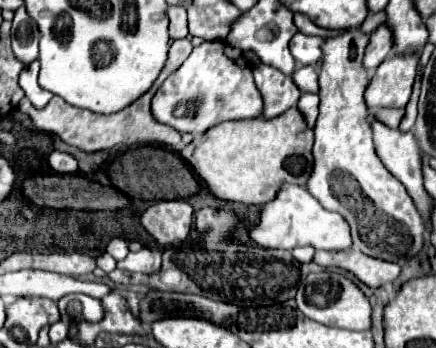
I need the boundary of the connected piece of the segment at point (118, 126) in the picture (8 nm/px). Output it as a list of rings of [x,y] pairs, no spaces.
[[[174,40],[170,50],[168,50],[168,60],[160,72],[160,76],[156,78],[156,82],[152,84],[152,88],[142,94],[136,102],[132,102],[130,106],[126,106],[124,110],[120,112],[114,112],[114,114],[96,114],[92,110],[80,110],[76,106],[70,106],[68,102],[64,102],[62,98],[54,96],[46,108],[38,110],[33,107],[31,103],[24,97],[18,104],[17,109],[32,118],[34,126],[42,132],[52,132],[56,136],[60,136],[66,144],[70,146],[76,146],[84,152],[98,152],[98,150],[106,150],[106,148],[112,148],[112,146],[120,146],[122,144],[123,149],[127,150],[130,147],[140,147],[148,144],[159,144],[160,146],[172,146],[176,148],[180,144],[180,134],[170,128],[170,126],[164,126],[164,124],[158,124],[152,114],[150,114],[150,100],[156,92],[156,88],[168,78],[170,70],[176,70],[192,52],[192,44],[190,40]]]

